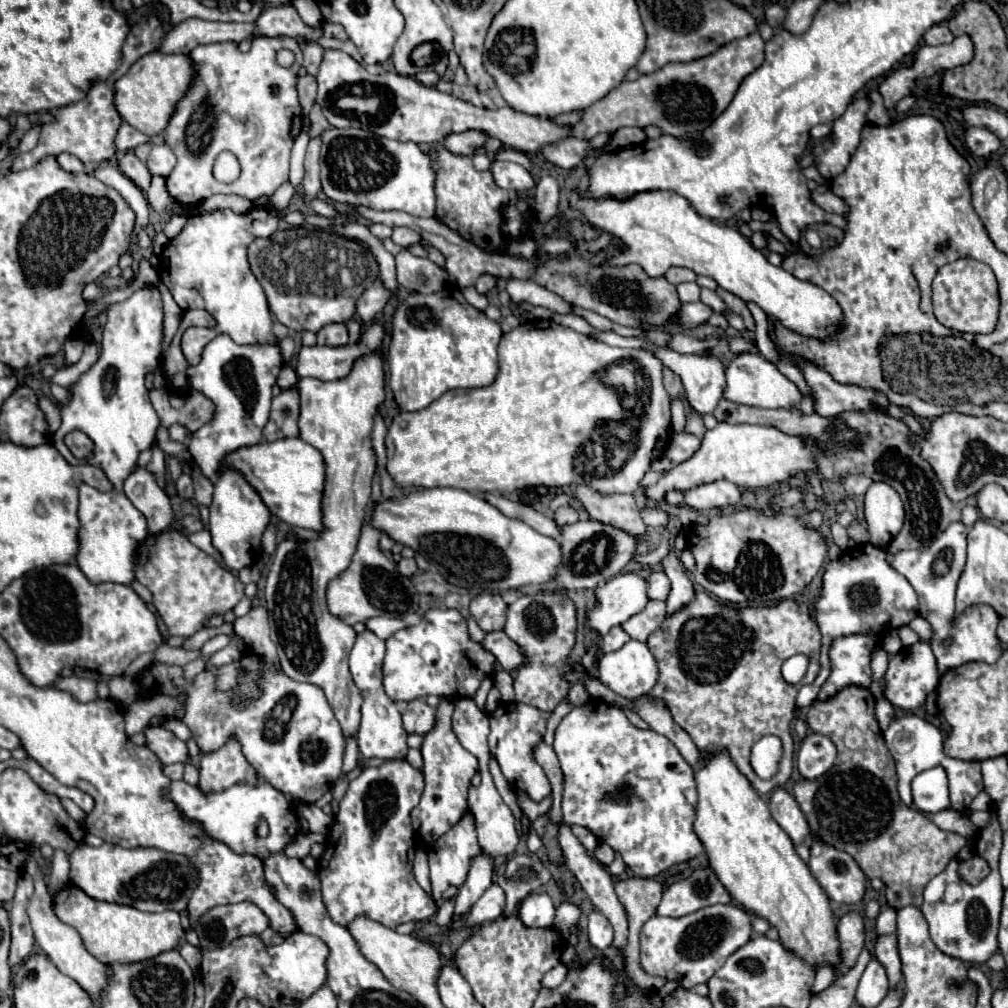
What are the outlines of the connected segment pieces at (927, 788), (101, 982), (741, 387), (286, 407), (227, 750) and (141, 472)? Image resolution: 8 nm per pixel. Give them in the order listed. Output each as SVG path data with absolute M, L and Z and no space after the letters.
M941 766L917 774L911 782L911 788L913 788L913 806L917 810L935 814L949 808L947 774Z
M45 884L35 886L33 896L29 898L27 904L27 916L31 920L33 932L35 932L35 942L43 948L43 952L49 956L49 960L67 976L71 976L83 990L87 990L93 998L101 998L101 986L105 986L105 966L93 958L85 946L81 946L81 936L77 934L77 930L73 930L71 926L67 926L65 922L61 922L55 912L53 912L53 898L47 892Z
M743 352L735 356L735 360L727 366L727 386L725 386L725 398L735 404L745 404L745 406L755 406L755 408L785 408L785 410L795 410L801 402L801 392L799 388L785 378L777 366L769 360L765 360L759 352Z
M287 388L273 398L271 416L267 426L263 428L263 438L267 442L275 442L281 438L299 436L297 420L299 420L299 392L297 388Z
M229 738L219 750L201 754L199 772L199 788L205 792L221 792L237 782L255 782L257 778L253 766L241 752L239 740L235 738Z
M147 450L139 458L139 468L125 480L125 494L133 502L133 506L147 518L149 532L159 534L173 524L173 510L169 504L169 496L157 484L155 476L147 470L151 460L151 452Z

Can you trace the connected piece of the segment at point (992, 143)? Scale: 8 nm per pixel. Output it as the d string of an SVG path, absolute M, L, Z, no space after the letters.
M967 128L965 144L975 156L983 156L983 158L999 150L999 138L985 128Z

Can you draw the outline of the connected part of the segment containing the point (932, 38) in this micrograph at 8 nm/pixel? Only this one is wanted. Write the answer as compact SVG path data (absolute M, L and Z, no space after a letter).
M937 24L937 26L931 26L927 32L925 32L925 42L929 44L929 46L941 46L941 44L949 44L949 42L953 42L953 34L951 34L951 30L947 28L947 24Z

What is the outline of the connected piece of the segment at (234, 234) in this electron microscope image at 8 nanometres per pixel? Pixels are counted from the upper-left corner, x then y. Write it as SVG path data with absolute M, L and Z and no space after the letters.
M255 206L245 214L235 214L231 210L219 210L205 216L191 216L173 242L165 246L161 252L161 268L169 280L161 280L173 294L175 302L183 308L203 308L217 320L217 334L227 334L233 338L235 344L277 344L277 336L273 334L273 318L269 312L267 296L253 276L249 262L247 262L247 246L255 238L269 238L279 228L281 214L275 208Z

